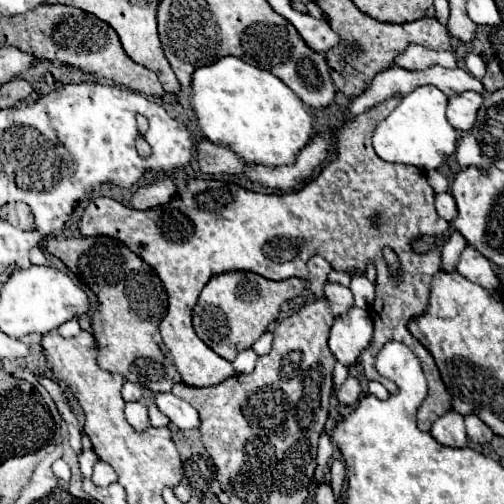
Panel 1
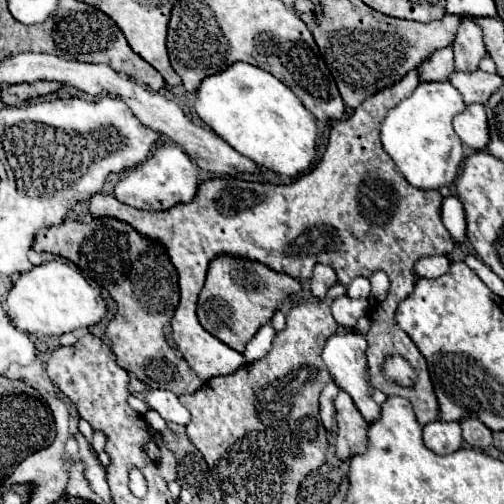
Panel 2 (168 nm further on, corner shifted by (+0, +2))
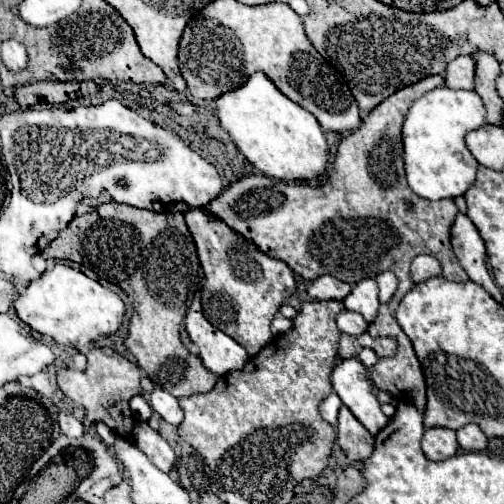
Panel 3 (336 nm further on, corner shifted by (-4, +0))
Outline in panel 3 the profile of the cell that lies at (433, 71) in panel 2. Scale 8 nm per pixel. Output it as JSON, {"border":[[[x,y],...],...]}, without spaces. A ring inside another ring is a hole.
{"border":[[[460,55],[446,65],[444,85],[450,89],[474,89],[474,75],[472,75],[472,57]]]}

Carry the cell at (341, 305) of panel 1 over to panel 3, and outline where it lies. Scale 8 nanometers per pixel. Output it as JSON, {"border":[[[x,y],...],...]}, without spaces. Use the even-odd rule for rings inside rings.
{"border":[[[344,309],[338,315],[338,329],[348,335],[362,335],[368,329],[368,323],[364,321],[364,317],[360,313]]]}

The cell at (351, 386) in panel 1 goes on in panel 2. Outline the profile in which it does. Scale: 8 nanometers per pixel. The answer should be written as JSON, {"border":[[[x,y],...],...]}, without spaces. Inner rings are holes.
{"border":[[[340,391],[336,401],[336,455],[340,459],[350,459],[354,455],[366,453],[368,447],[368,423],[360,415],[360,411],[354,407],[352,399],[348,393]]]}

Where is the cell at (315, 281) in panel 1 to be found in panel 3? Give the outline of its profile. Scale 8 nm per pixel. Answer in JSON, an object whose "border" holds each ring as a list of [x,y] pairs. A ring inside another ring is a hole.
{"border":[[[320,275],[312,281],[308,287],[308,295],[314,301],[328,301],[328,299],[344,299],[350,293],[350,285],[332,277],[332,275]]]}

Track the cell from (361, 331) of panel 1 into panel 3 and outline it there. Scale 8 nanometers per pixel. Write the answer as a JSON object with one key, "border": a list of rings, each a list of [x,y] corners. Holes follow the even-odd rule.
{"border":[[[340,359],[332,369],[332,387],[342,403],[372,435],[386,427],[388,417],[382,413],[380,403],[372,393],[368,369],[362,365],[360,359]]]}

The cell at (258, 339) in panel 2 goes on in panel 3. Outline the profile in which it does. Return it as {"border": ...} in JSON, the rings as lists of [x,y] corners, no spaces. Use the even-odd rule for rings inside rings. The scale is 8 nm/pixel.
{"border":[[[278,313],[278,315],[274,317],[274,321],[272,321],[272,333],[274,333],[274,337],[286,333],[286,331],[290,329],[290,325],[292,325],[292,321],[290,321],[290,319],[284,319],[284,317]]]}

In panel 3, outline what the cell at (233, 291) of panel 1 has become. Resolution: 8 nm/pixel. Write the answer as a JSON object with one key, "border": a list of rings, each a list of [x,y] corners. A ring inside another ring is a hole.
{"border":[[[192,209],[184,213],[184,217],[206,275],[202,287],[202,309],[206,319],[240,343],[250,357],[258,355],[258,351],[272,341],[270,323],[276,311],[296,289],[292,269],[258,251],[250,241],[202,209]]]}

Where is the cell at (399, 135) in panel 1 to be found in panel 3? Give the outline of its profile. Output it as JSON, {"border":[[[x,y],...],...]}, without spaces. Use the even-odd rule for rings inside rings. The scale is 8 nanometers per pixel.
{"border":[[[436,87],[424,93],[408,111],[402,125],[402,145],[406,163],[406,181],[410,189],[424,199],[444,199],[464,195],[476,179],[478,161],[472,157],[464,143],[464,135],[482,127],[484,105],[474,91],[456,91]]]}

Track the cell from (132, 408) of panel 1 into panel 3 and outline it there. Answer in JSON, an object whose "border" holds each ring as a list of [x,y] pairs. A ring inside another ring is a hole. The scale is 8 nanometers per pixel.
{"border":[[[142,395],[132,397],[132,399],[130,399],[130,407],[132,407],[132,411],[134,411],[134,415],[136,415],[138,421],[148,421],[150,415],[152,415],[152,409],[150,409],[148,401],[146,401]]]}

